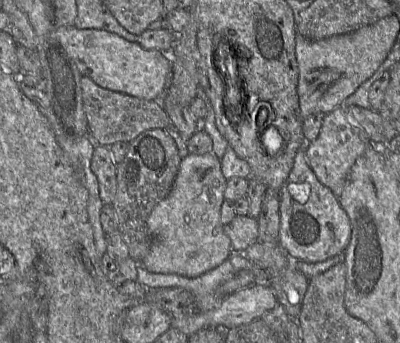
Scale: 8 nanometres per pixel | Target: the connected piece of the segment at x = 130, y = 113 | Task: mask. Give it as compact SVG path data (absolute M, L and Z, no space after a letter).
M86 76L81 78L80 83L89 136L97 145L110 146L118 142L129 143L146 130L173 127L160 101L144 100L102 88Z

